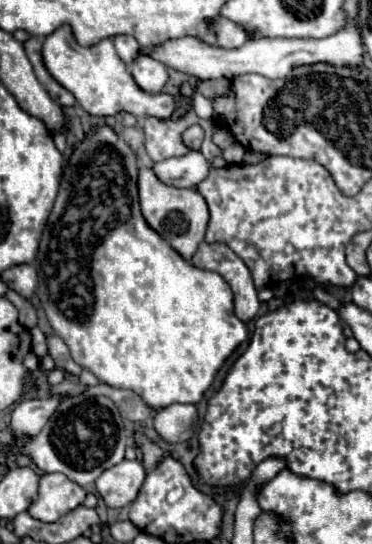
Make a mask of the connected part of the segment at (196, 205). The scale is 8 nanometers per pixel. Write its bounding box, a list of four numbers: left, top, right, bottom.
[137,169,209,261]

